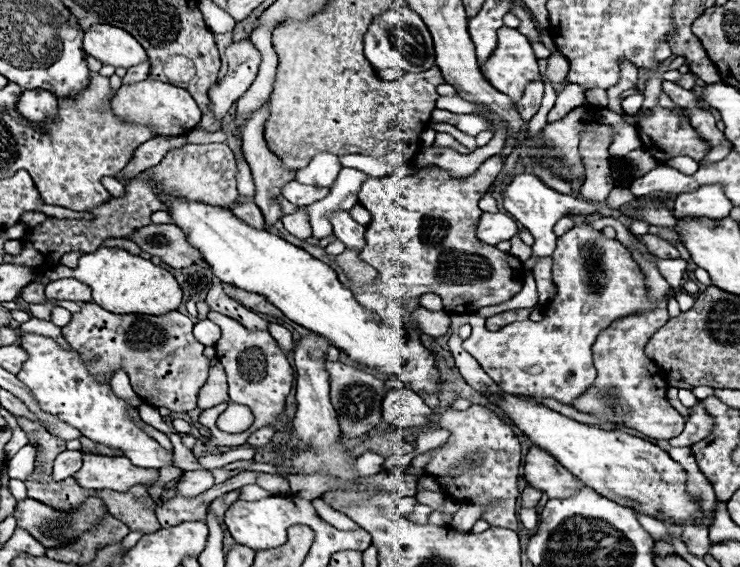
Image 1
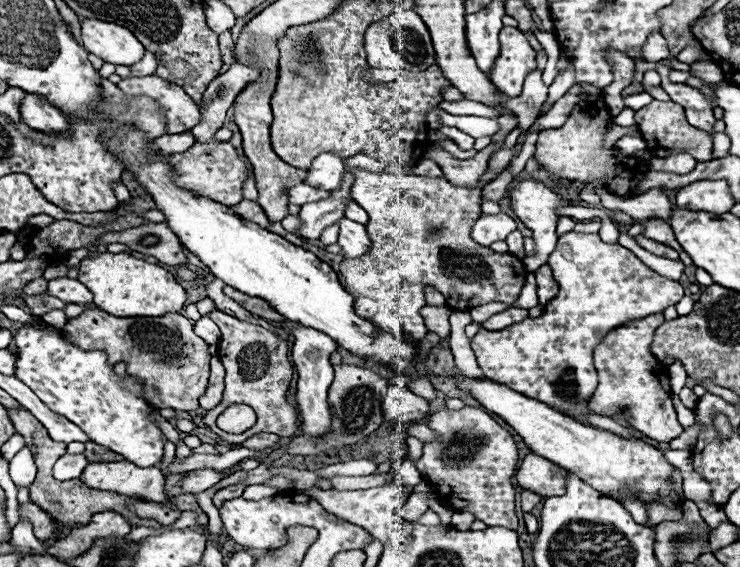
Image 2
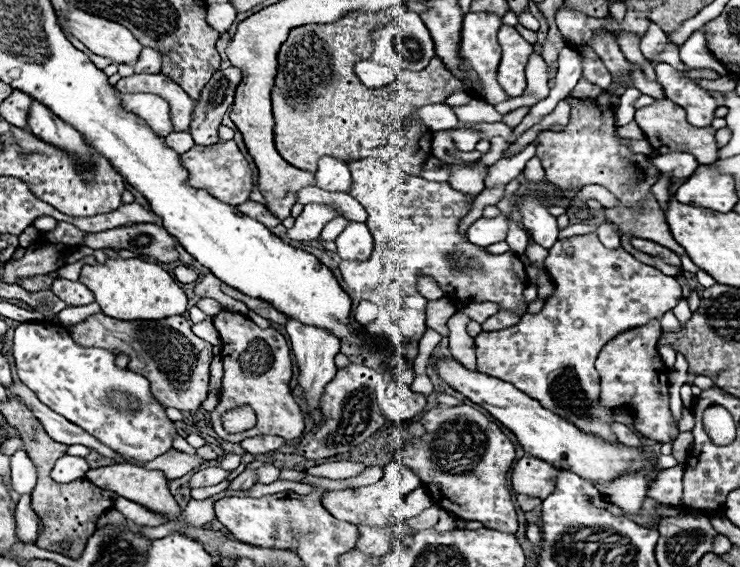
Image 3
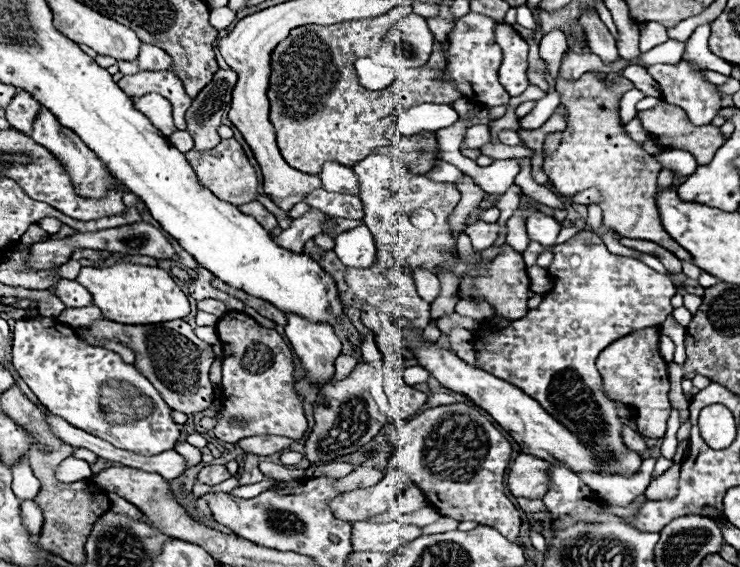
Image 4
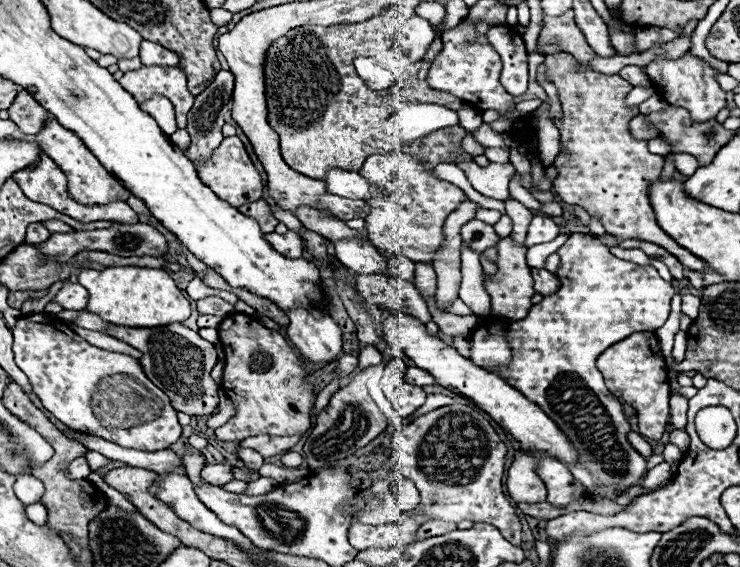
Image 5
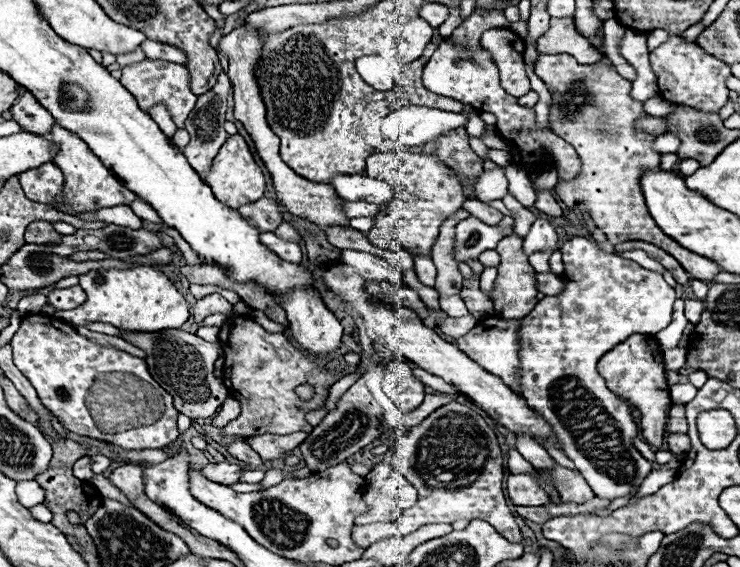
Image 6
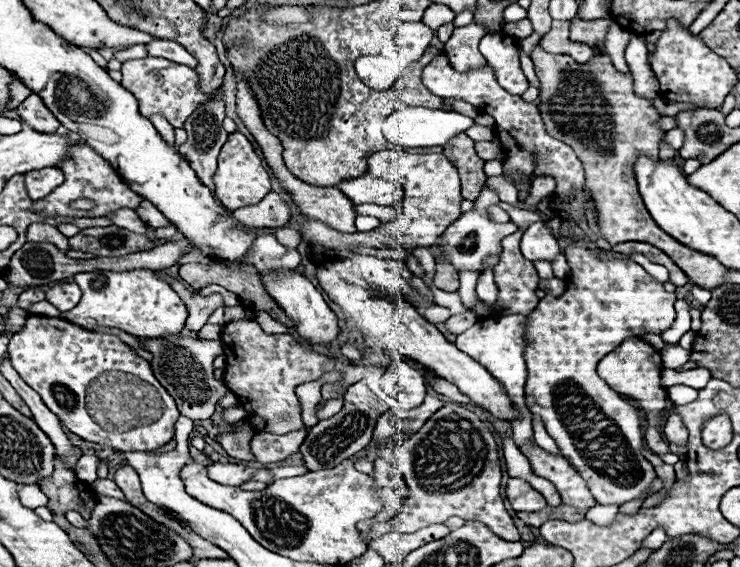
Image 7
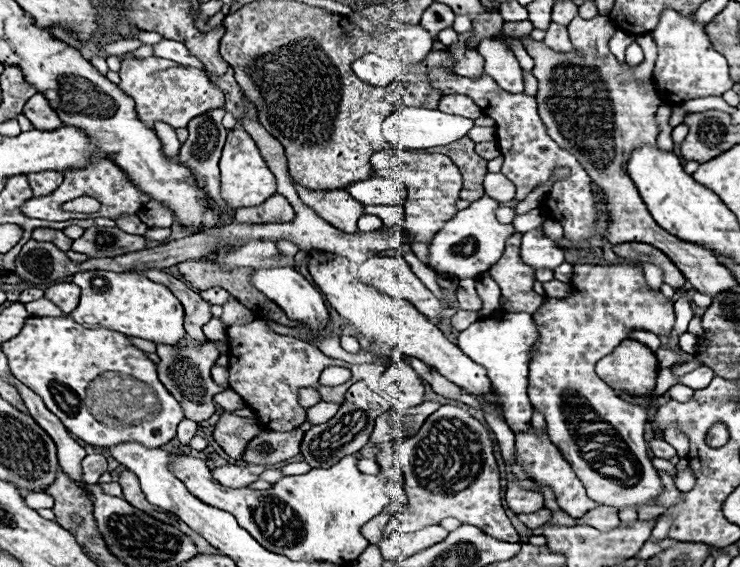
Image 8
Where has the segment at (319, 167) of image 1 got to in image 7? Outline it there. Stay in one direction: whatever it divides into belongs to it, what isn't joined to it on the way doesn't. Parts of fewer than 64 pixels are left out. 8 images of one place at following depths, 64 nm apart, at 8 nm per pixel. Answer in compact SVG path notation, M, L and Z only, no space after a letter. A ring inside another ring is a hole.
M370 174L342 180L338 182L336 188L342 190L342 194L350 198L354 204L370 202L370 204L380 204L380 206L392 206L392 204L398 204L398 200L402 198L400 184L394 184L394 180L376 178Z

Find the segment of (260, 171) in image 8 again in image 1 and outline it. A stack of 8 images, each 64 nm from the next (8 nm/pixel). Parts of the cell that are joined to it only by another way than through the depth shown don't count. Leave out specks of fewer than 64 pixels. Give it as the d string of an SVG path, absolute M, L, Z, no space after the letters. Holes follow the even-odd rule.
M186 144L182 148L170 150L158 166L152 166L132 178L126 184L126 192L120 198L110 198L108 202L88 210L92 220L58 220L46 218L42 224L28 228L22 236L22 252L18 256L4 254L2 264L22 264L28 268L42 268L48 264L58 264L66 252L94 252L108 238L128 238L138 228L150 224L150 216L168 206L162 202L162 194L184 198L188 202L204 202L214 206L226 206L238 198L236 190L236 160L226 144Z

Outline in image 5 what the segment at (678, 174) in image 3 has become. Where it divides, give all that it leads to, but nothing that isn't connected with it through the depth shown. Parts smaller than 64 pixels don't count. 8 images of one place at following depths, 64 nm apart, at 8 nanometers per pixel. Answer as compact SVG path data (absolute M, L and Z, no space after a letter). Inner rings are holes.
M670 152L670 154L668 154L668 156L664 156L664 158L672 158L672 160L674 160L676 170L678 170L680 174L684 174L684 176L690 176L690 174L698 168L696 158L694 158L694 156L690 156L690 154L682 154L682 152L674 154L674 152Z

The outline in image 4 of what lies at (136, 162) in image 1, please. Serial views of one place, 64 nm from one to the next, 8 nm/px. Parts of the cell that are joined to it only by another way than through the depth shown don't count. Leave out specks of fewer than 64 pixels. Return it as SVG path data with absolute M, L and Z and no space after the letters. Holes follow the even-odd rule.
M176 130L172 136L170 136L170 144L174 148L178 148L180 152L188 152L192 150L194 142L192 142L192 136L186 132L186 130Z

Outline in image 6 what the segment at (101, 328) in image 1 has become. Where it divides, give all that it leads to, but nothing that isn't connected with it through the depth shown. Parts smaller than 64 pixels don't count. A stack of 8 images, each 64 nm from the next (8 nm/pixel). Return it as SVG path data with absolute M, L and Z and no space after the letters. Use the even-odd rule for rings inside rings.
M180 328L160 332L126 332L120 330L120 338L146 352L146 366L152 378L174 398L174 408L190 418L210 418L216 414L228 396L220 378L214 378L214 362L220 356L220 344L206 342L196 334Z

